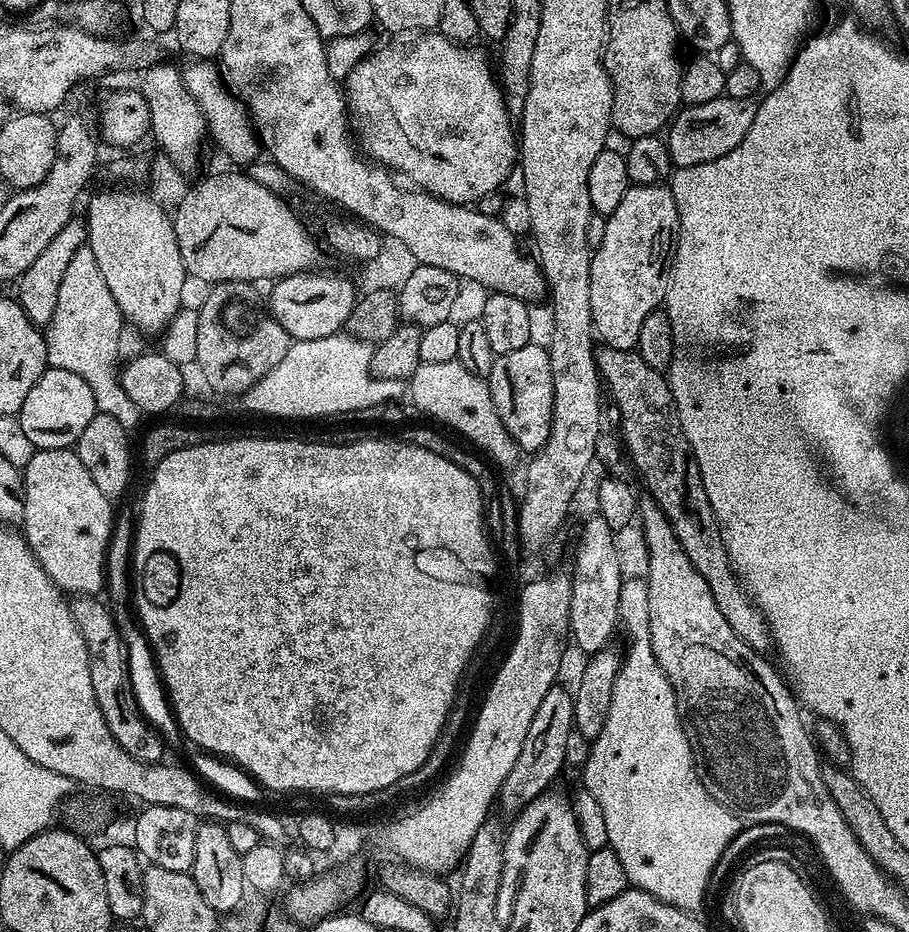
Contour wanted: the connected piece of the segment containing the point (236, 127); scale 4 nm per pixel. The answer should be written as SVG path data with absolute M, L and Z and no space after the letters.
M199 58L188 63L192 64L183 65L182 68L184 85L202 110L210 140L213 140L217 144L215 147L228 155L237 165L244 166L241 164L250 163L256 155L261 155L262 145L248 119L247 112L244 111L243 104L228 91L228 87L220 79L220 69L215 63Z

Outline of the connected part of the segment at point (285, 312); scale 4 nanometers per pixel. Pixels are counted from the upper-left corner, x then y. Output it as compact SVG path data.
M295 272L292 276L281 276L279 280L271 285L272 293L266 296L266 308L271 316L276 319L291 336L293 341L313 340L314 338L326 338L335 336L347 325L352 307L356 305L358 291L344 276L331 276L328 272Z

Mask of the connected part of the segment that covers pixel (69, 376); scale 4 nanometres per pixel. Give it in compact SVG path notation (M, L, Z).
M47 368L34 382L34 390L26 394L22 410L18 414L23 433L36 450L42 448L72 448L77 438L90 426L90 418L96 416L93 391L90 386L69 370Z

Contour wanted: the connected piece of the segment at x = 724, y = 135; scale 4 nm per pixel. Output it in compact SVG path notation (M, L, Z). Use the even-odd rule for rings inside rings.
M719 96L714 102L689 104L681 107L667 125L668 153L676 168L689 168L699 164L713 164L722 154L730 154L750 130L754 122L757 101L753 98Z

